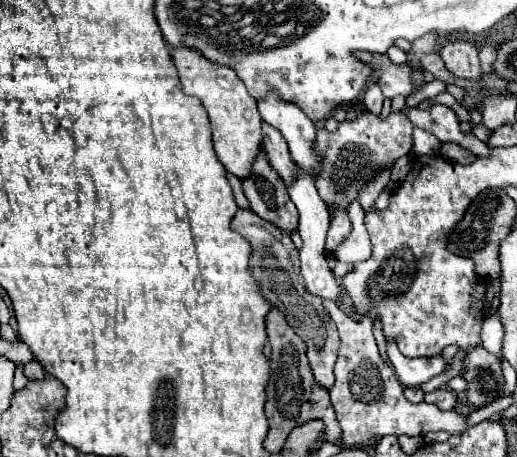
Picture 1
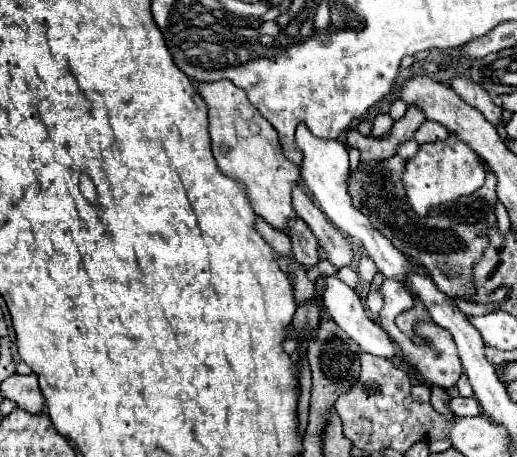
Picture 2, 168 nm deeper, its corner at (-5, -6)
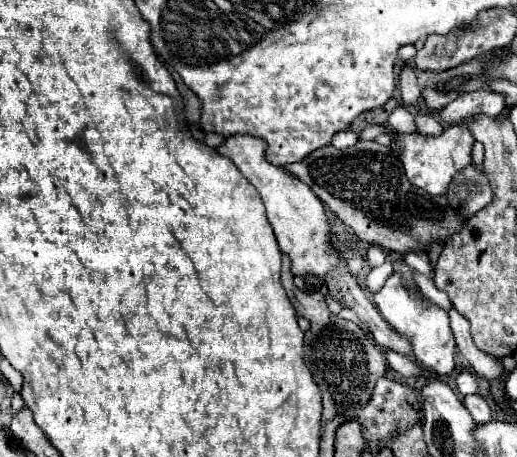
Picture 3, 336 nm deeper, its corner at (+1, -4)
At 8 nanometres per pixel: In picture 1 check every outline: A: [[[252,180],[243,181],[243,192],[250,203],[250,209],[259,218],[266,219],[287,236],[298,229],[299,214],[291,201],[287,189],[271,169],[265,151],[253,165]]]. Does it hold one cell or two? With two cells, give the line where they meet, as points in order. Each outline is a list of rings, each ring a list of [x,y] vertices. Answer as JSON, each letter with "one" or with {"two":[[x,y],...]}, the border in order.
{"A":"one"}

